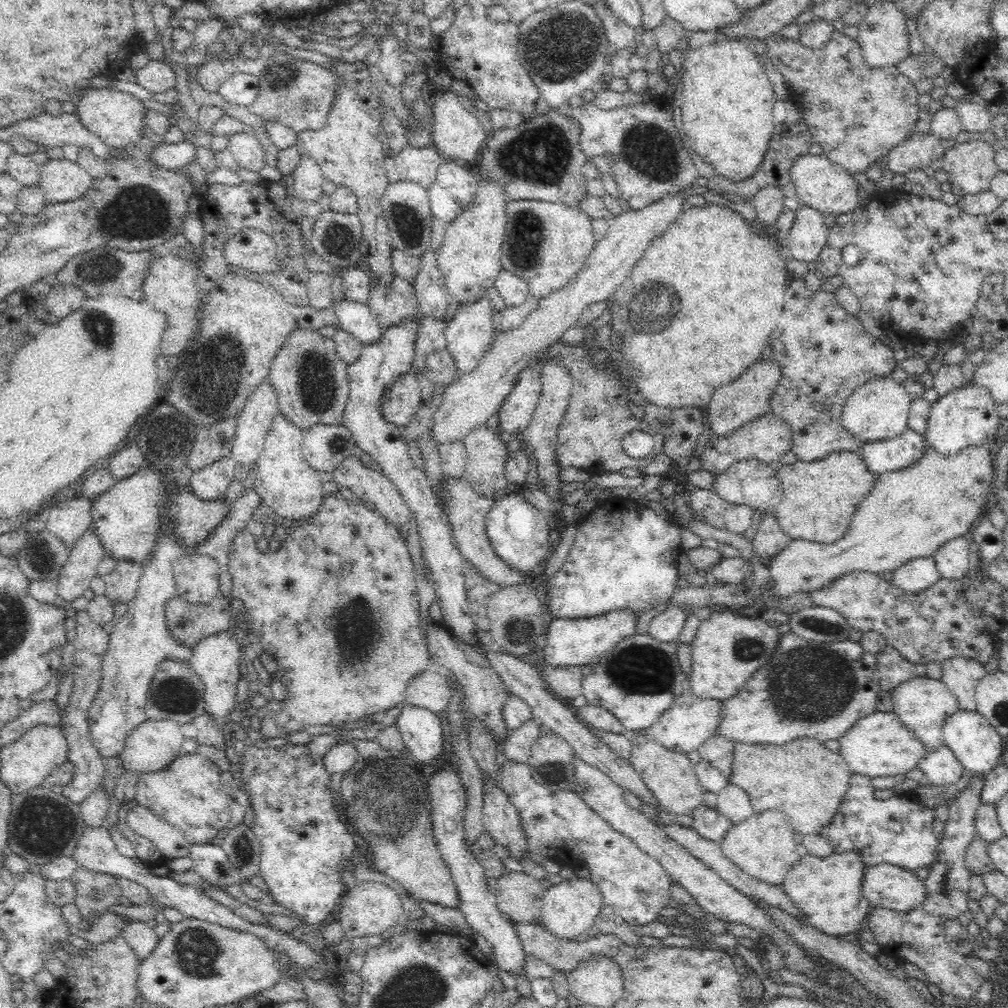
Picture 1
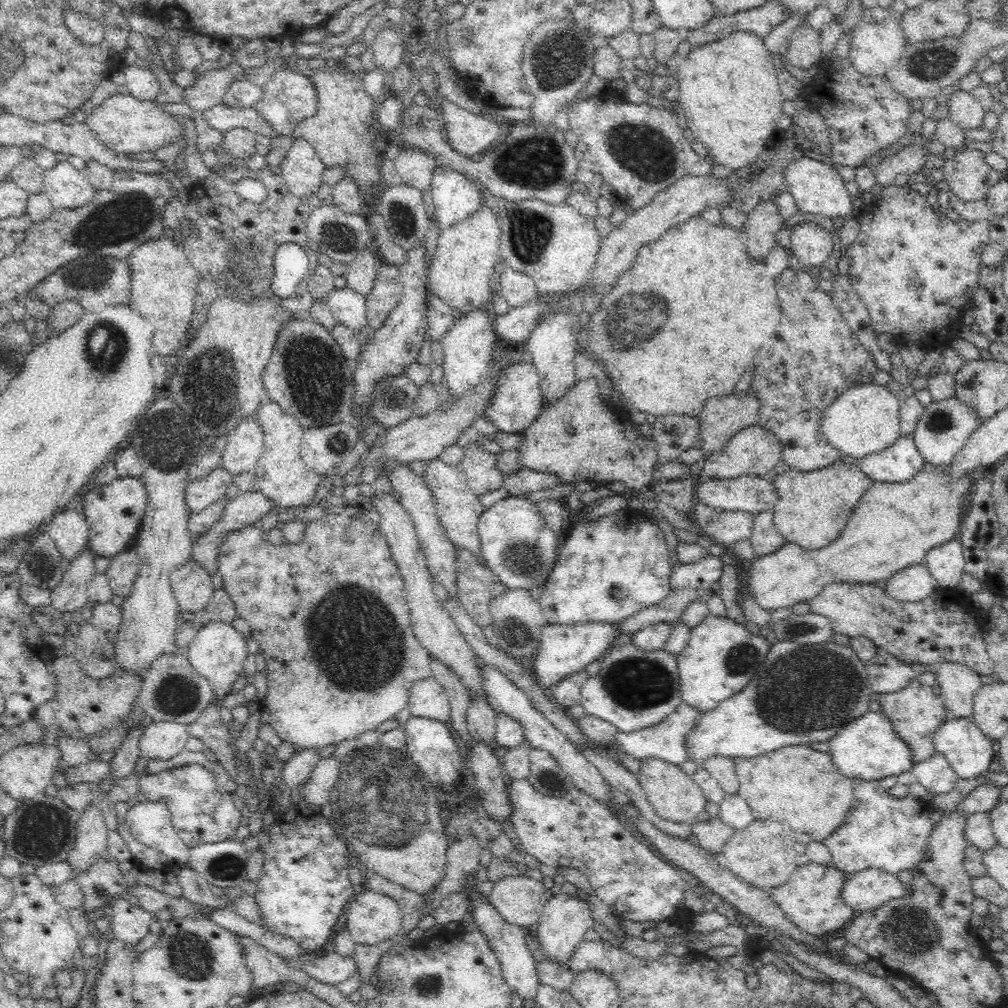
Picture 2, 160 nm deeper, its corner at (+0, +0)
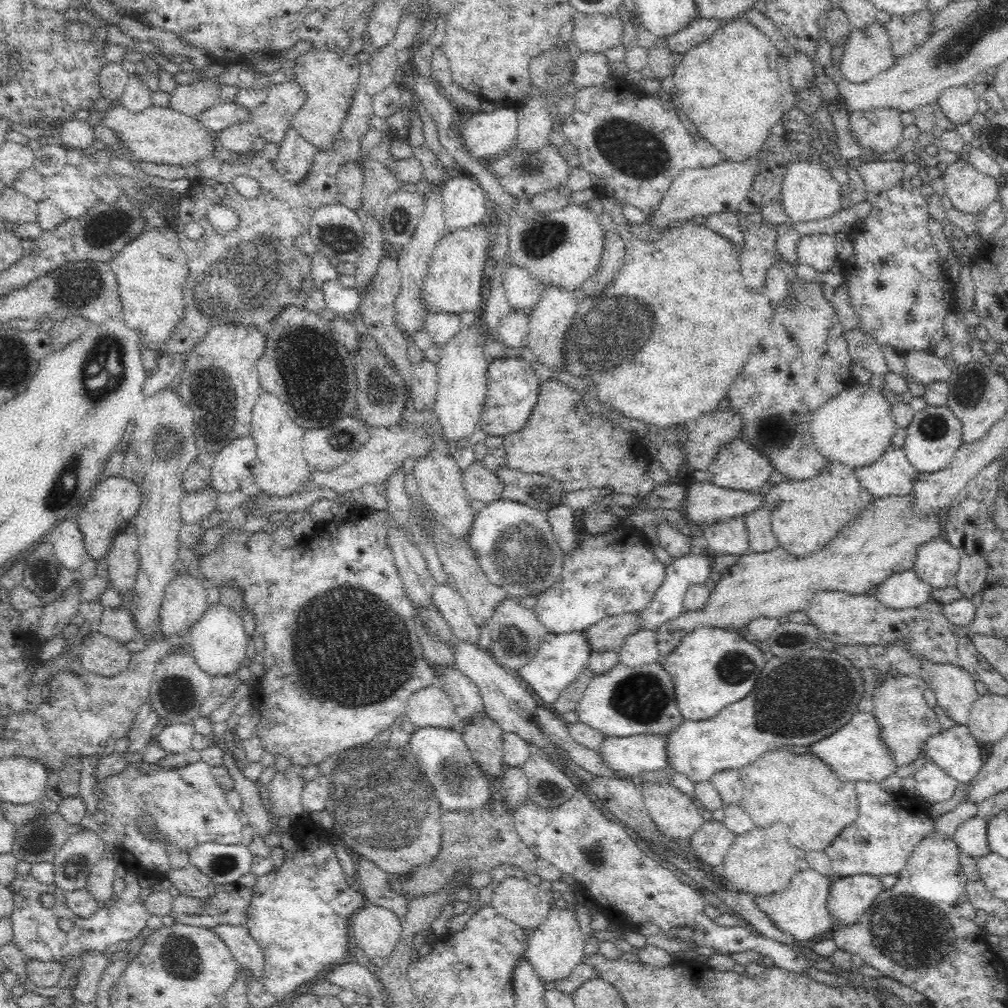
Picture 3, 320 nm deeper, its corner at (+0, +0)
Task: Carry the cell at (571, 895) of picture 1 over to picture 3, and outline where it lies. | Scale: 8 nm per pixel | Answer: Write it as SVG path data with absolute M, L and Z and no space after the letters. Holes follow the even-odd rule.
M553 906L540 926L527 933L525 959L539 975L540 981L546 985L546 988L552 988L571 976L574 968L583 962L585 940L574 913L568 909L559 910Z

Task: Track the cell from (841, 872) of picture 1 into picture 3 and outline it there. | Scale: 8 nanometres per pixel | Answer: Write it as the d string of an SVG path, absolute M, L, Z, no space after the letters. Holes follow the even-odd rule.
M800 869L792 875L790 884L781 891L769 895L757 896L756 905L760 911L766 913L778 929L790 933L795 941L809 941L828 930L833 930L832 917L826 909L828 890L830 890L831 876L820 875L812 869Z

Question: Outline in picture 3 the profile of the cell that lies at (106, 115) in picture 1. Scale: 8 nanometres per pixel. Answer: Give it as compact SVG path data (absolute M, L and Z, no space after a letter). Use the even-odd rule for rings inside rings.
M120 104L112 106L106 112L103 125L118 135L119 140L126 144L140 160L152 162L152 164L170 164L173 166L186 167L188 165L198 166L200 161L214 157L215 145L210 130L206 129L196 118L186 116L182 112L174 111L170 107L159 107L150 105L140 112L130 112Z

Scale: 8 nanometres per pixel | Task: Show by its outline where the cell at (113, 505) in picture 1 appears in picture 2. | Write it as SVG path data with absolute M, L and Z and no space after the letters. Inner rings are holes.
M118 478L108 484L94 485L82 496L84 517L89 525L87 548L98 557L116 556L134 546L142 516L147 506L147 493L142 479Z

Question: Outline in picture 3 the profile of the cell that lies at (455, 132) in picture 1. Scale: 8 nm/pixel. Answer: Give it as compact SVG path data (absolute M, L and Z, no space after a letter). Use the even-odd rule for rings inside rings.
M502 105L492 112L465 115L458 133L471 155L487 162L516 144L518 128L517 107Z

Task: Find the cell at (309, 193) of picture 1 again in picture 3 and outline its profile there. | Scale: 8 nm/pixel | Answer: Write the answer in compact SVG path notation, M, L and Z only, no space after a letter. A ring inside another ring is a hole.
M292 126L279 145L278 154L273 161L276 170L286 180L300 182L308 174L314 154L319 148L304 140Z

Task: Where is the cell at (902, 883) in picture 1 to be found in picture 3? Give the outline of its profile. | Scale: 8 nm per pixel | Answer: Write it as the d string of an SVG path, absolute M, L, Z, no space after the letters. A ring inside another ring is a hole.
M865 874L831 876L826 909L832 917L833 929L854 924L870 908L884 886L879 877Z

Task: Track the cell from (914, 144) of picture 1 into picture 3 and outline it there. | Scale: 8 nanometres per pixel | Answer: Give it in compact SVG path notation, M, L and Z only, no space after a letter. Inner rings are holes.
M901 159L892 161L866 161L856 168L858 175L864 181L864 190L868 194L880 194L894 188L900 182L908 179L904 171L904 162Z

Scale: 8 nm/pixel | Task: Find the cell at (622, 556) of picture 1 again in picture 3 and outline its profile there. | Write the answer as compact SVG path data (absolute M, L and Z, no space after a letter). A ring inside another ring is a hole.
M623 522L610 532L584 536L578 550L573 555L564 556L560 580L538 594L536 604L532 608L537 620L549 633L566 634L581 632L606 616L621 616L628 612L638 613L647 608L660 582L664 580L664 564L650 552L650 544L644 534L635 532L627 522Z

